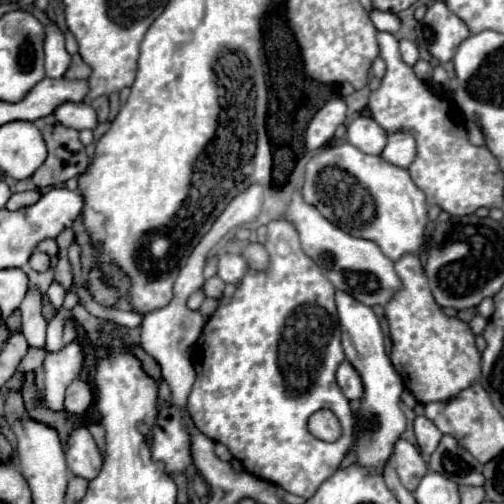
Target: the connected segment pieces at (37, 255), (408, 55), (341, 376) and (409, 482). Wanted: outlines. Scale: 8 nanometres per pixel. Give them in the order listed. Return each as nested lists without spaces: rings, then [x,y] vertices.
[[[34,251],[34,253],[30,255],[28,265],[30,265],[34,271],[46,271],[46,269],[50,267],[50,257],[48,257],[46,253],[42,253],[42,251]]]
[[[402,39],[400,41],[400,55],[408,65],[414,65],[418,61],[418,47],[414,41],[410,39]]]
[[[344,361],[344,363],[338,367],[336,381],[338,381],[342,393],[344,393],[348,399],[362,399],[362,395],[364,395],[364,385],[362,385],[362,379],[360,379],[358,371],[352,367],[352,363]]]
[[[406,439],[396,441],[396,445],[394,445],[394,463],[396,463],[396,471],[398,471],[400,481],[408,491],[414,491],[418,487],[420,479],[428,471],[418,447],[408,443]]]

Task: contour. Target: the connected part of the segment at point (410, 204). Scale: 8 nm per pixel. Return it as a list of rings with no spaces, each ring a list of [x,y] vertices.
[[[350,143],[328,145],[308,161],[304,185],[302,185],[302,197],[306,203],[312,203],[324,215],[324,219],[334,223],[342,231],[360,239],[374,241],[384,251],[384,255],[388,255],[392,261],[400,259],[404,253],[418,253],[424,243],[424,227],[428,221],[426,197],[414,185],[408,171],[388,163],[380,155],[362,153]]]

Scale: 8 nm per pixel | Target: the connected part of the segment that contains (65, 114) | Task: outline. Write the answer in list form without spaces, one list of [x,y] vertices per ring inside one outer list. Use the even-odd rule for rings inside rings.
[[[62,103],[54,109],[54,117],[64,123],[64,127],[72,129],[94,129],[98,125],[96,113],[88,103]]]

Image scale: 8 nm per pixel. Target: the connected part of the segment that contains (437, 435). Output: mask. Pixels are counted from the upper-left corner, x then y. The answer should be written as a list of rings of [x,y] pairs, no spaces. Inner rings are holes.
[[[416,417],[416,421],[414,421],[414,433],[416,433],[416,439],[418,439],[420,451],[426,453],[426,455],[430,455],[438,447],[438,443],[442,439],[442,433],[426,417]]]

